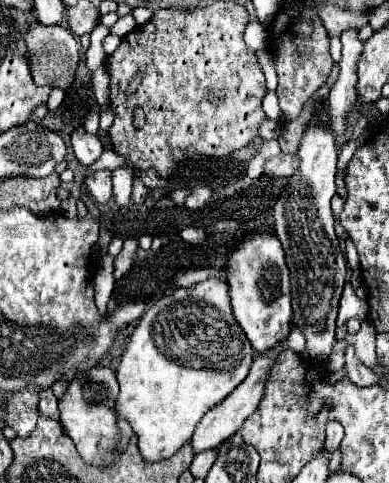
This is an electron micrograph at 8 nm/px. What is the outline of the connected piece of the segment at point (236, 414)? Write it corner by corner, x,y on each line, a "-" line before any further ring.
292,327
292,333
288,335
288,339
286,339
286,343
284,343
282,347
276,347
272,351
267,351
262,354
255,353
254,363
252,363
252,367
250,367
250,375
246,377
246,381
242,381
242,383
238,385
238,389
230,393
230,399
224,399
222,403
218,403
218,407
214,407
212,411
208,411
208,413
202,417
202,421
198,423
198,427
196,427
196,431
194,431
192,439
190,439
190,445
192,445
194,453
202,453
202,451
208,451
208,449
218,449
218,445
222,445
222,441
230,439
230,435
234,435
234,433
242,427
242,423
246,421
246,417
258,407
258,403
260,403
260,399
262,399
262,393
264,393
264,391
262,391
264,381
268,378
270,369
280,354
280,351
282,351
284,347
288,347
288,349
294,349
296,353
301,353
305,350
305,346
306,341
305,338
302,337
302,333
300,333
296,327

